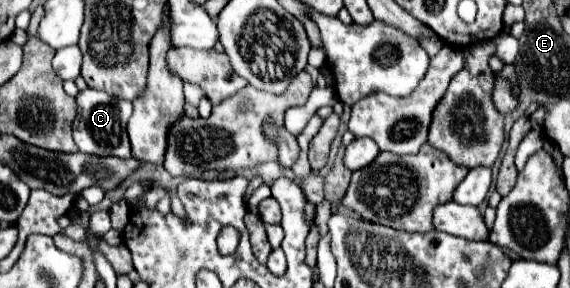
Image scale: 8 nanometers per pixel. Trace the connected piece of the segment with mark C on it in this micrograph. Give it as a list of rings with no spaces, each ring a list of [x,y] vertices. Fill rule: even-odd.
[[[86,88],[76,96],[76,118],[74,118],[74,142],[80,152],[94,154],[94,156],[120,156],[130,158],[130,142],[126,134],[128,118],[132,116],[132,102],[116,100],[102,90]]]

